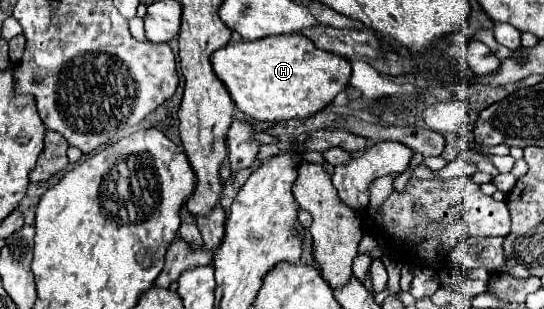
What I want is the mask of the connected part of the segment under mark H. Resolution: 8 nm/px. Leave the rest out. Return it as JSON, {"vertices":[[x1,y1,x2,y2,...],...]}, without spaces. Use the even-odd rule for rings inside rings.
{"vertices":[[286,34,286,36,268,36,252,42,236,42,236,44,226,44,224,48,216,50,210,56,214,74,220,78,220,82,226,86,230,98,234,100,236,108,250,116,252,120,262,120,262,122,282,122,282,120,292,120,292,118,308,118,322,108,326,108,338,92,342,92,348,84,350,78,350,64,348,60,328,54,320,48,316,48,306,36,302,34]]}

